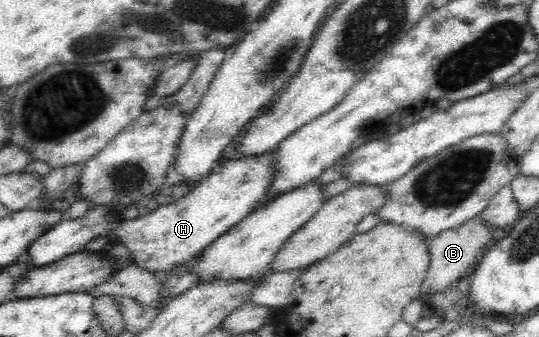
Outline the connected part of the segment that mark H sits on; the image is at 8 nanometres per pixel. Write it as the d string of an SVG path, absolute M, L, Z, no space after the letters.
M274 148L261 154L241 155L216 166L201 179L187 196L175 204L161 206L156 210L119 224L112 238L125 243L132 264L151 271L169 270L197 253L203 252L214 240L247 218L265 200L273 176L277 172Z

